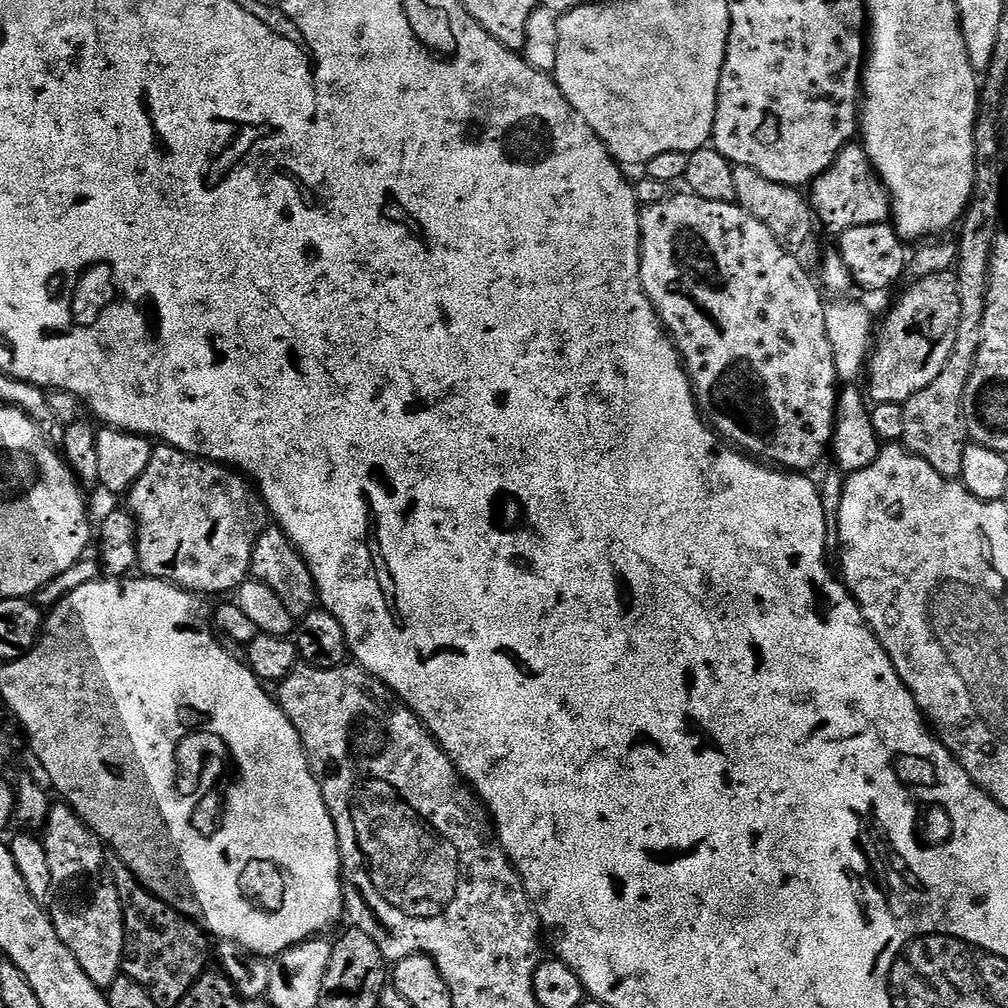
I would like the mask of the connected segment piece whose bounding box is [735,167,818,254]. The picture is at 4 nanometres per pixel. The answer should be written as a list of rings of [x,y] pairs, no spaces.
[[[737,167],[735,182],[740,207],[754,214],[754,218],[758,218],[758,222],[762,222],[762,226],[766,226],[766,230],[770,230],[774,238],[778,238],[783,248],[787,248],[793,254],[800,254],[800,251],[811,242],[816,228],[818,229],[818,221],[812,211],[809,197],[805,193],[803,196],[800,193],[803,191],[799,187],[770,182],[770,178],[762,178],[758,170],[749,168]]]

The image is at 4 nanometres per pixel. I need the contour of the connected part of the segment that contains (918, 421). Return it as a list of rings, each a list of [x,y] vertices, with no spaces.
[[[948,379],[934,381],[904,405],[906,434],[902,444],[918,458],[930,462],[930,466],[934,466],[938,474],[960,478],[964,455],[970,443],[966,427],[966,384],[964,380]]]

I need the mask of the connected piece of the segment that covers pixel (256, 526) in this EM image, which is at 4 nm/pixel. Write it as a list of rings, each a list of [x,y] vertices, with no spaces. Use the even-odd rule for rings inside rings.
[[[157,443],[153,447],[150,466],[146,466],[142,478],[138,478],[138,482],[132,487],[131,492],[127,493],[126,500],[129,500],[127,503],[130,505],[130,511],[136,517],[136,533],[138,534],[136,545],[138,546],[138,558],[140,559],[139,571],[149,579],[165,580],[168,583],[176,584],[180,588],[186,589],[188,592],[193,592],[206,598],[218,594],[228,593],[229,595],[244,584],[251,573],[254,546],[270,520],[268,505],[265,504],[264,497],[239,471],[222,464],[215,464],[213,460],[201,460],[199,456],[191,456],[182,450],[170,447],[169,444]]]

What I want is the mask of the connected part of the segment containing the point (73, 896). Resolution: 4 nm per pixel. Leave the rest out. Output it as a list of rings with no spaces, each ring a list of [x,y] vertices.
[[[56,803],[48,811],[48,819],[42,826],[42,839],[46,858],[50,858],[50,874],[52,875],[52,886],[55,899],[60,899],[60,908],[51,909],[50,915],[52,925],[62,938],[62,942],[74,954],[78,966],[101,990],[106,990],[122,974],[124,966],[124,945],[126,933],[124,931],[124,910],[126,907],[125,897],[120,896],[120,888],[116,885],[116,876],[108,865],[109,849],[103,840],[96,835],[96,832],[85,825],[81,816],[70,811],[65,803]]]

